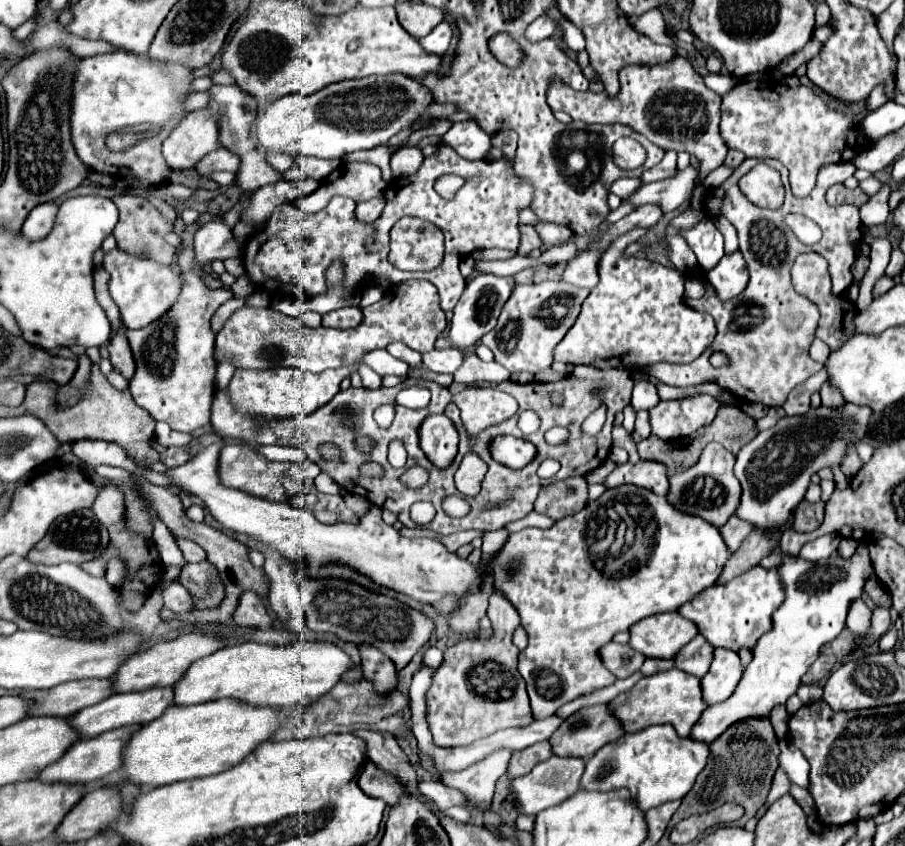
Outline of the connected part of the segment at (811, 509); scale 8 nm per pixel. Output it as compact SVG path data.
M801 501L795 509L795 523L793 529L797 533L815 531L823 523L823 503L809 503Z

